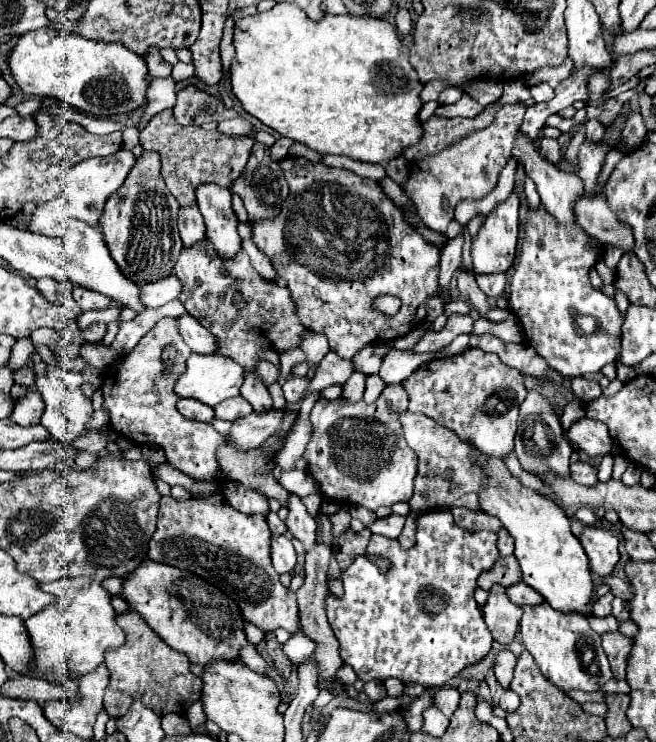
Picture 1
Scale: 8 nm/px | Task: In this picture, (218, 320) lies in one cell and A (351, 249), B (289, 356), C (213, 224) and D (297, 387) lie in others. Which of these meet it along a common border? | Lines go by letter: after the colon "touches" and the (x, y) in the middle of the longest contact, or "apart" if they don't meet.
A: touches (295, 309)
B: touches (288, 348)
C: touches (219, 253)
D: apart

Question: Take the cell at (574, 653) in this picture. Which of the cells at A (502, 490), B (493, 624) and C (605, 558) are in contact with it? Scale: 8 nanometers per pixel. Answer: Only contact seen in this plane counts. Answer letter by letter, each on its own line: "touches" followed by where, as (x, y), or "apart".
A: touches (563, 612)
B: touches (519, 621)
C: apart

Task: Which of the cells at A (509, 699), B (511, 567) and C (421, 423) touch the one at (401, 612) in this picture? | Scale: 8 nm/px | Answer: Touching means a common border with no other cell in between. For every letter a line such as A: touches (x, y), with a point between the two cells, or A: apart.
A: apart
B: touches (486, 571)
C: touches (433, 511)

